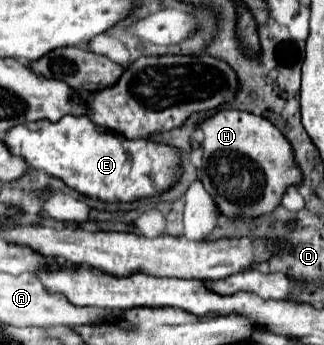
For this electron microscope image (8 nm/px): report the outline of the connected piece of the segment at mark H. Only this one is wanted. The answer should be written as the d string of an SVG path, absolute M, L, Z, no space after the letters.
M223 109L199 121L199 129L205 135L201 143L201 183L207 193L211 193L223 215L233 217L241 213L259 217L271 213L281 203L287 187L301 181L301 171L295 165L289 141L267 119L247 111Z

